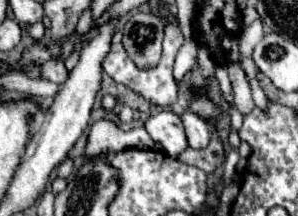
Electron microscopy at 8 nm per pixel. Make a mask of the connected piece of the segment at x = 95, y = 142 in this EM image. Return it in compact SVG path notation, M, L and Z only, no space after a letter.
M100 119L90 129L86 157L96 157L100 153L118 153L130 147L154 149L156 143L150 141L148 133L122 133L112 121Z

